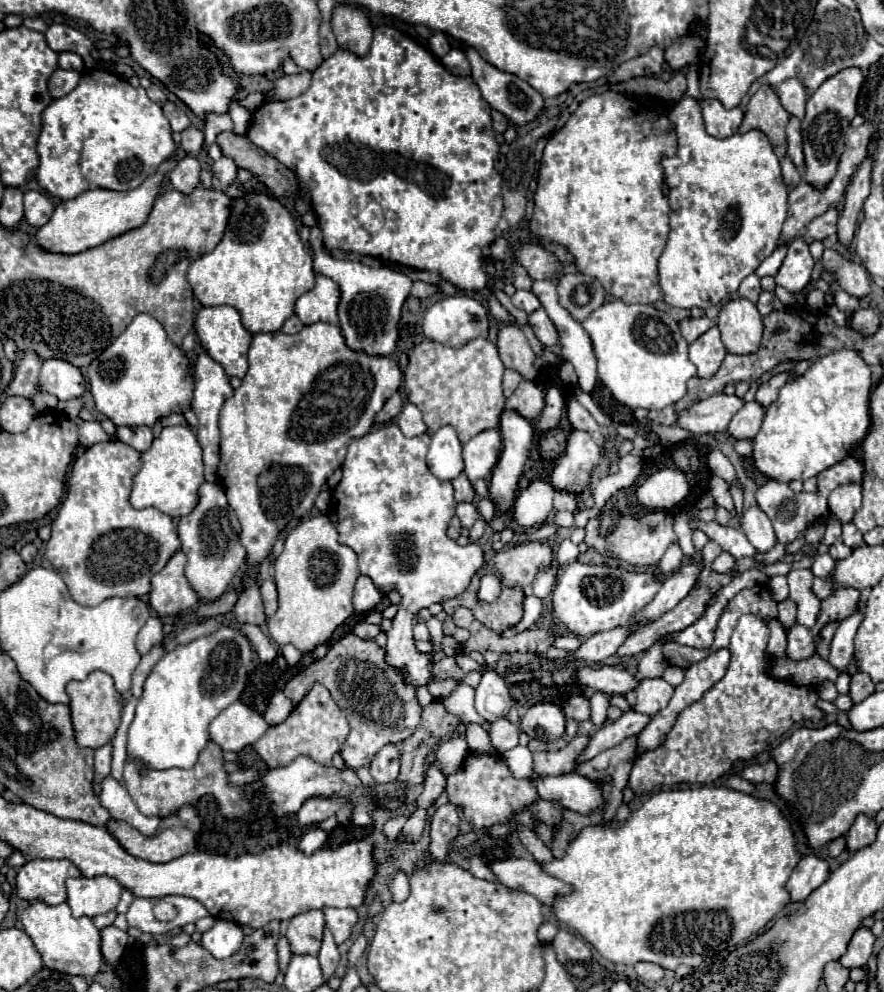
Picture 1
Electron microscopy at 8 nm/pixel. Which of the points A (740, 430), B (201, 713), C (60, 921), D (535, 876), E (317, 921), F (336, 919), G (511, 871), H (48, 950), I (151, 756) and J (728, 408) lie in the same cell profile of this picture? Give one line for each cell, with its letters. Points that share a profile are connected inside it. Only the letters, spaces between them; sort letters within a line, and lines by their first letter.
A
B I
C H
D G
E
F
J

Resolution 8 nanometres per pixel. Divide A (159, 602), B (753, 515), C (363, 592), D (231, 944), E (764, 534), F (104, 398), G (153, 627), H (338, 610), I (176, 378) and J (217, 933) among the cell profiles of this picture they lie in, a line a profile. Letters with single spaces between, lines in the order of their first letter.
A
B E
C
D J
F I
G
H

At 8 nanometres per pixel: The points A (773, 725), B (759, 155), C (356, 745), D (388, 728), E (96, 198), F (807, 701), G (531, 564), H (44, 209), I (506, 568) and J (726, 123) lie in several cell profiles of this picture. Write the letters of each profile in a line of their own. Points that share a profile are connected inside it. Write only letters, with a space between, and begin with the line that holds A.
A F
B
C D
E
G I
H
J

